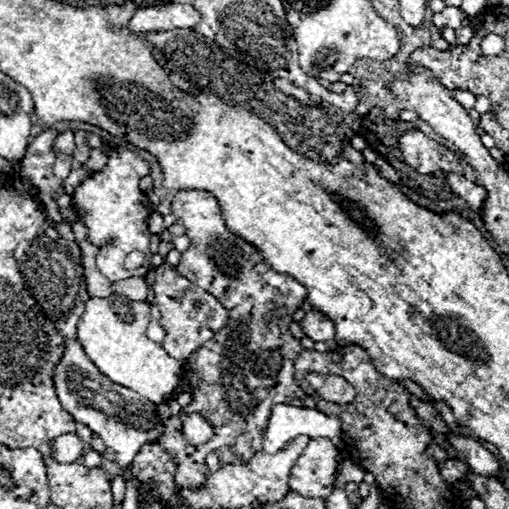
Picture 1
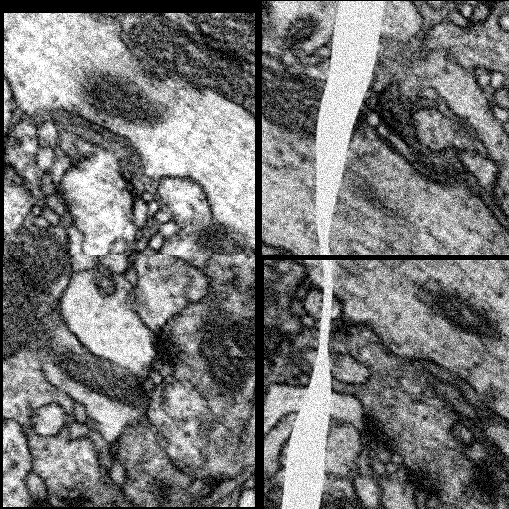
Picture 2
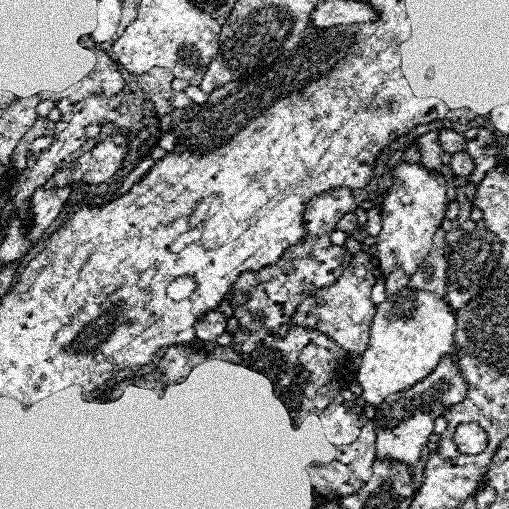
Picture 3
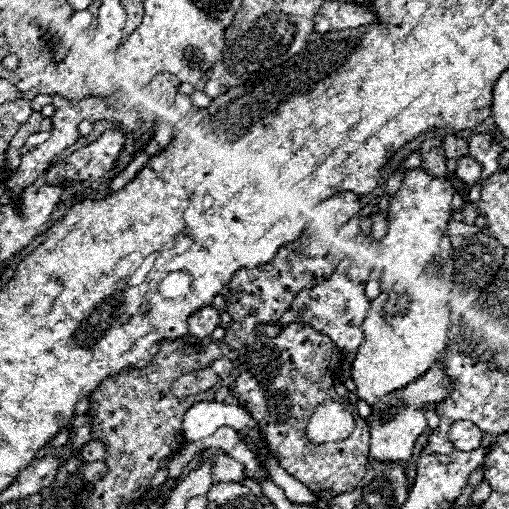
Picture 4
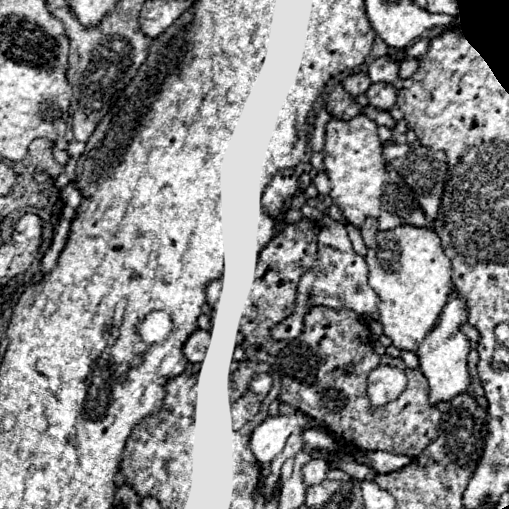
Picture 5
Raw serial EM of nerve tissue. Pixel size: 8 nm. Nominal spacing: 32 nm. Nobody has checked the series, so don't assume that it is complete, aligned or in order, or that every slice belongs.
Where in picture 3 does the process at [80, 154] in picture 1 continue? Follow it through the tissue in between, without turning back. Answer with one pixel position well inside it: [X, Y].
[429, 144]

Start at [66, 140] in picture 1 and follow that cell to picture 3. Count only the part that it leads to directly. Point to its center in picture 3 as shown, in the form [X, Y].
[452, 143]

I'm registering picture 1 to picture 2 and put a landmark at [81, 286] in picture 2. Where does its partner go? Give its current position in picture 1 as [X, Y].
[98, 314]

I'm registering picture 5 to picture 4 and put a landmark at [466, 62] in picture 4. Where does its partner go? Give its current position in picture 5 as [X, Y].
[330, 0]

